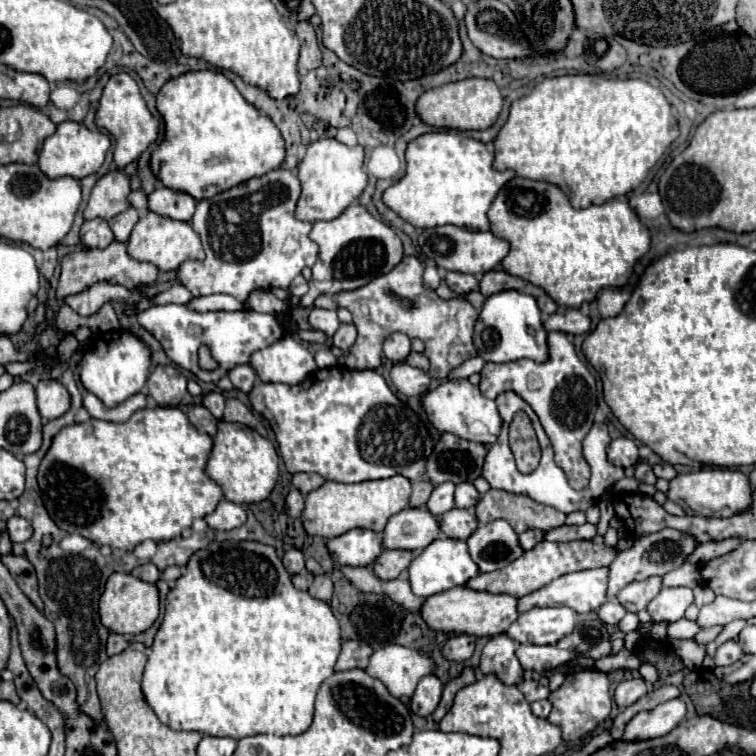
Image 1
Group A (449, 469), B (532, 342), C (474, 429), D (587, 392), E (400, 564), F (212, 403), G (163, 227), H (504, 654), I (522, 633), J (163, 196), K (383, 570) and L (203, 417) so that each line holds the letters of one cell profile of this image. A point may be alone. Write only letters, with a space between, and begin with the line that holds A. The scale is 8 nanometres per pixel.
A
B
C
D
E K
F
G
H
I
J
L

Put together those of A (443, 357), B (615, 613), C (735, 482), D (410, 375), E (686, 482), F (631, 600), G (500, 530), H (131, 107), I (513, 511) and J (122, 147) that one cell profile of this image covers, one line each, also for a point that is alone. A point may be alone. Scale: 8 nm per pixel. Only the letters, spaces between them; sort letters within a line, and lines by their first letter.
A
B
C E
D
F
G
H J
I

